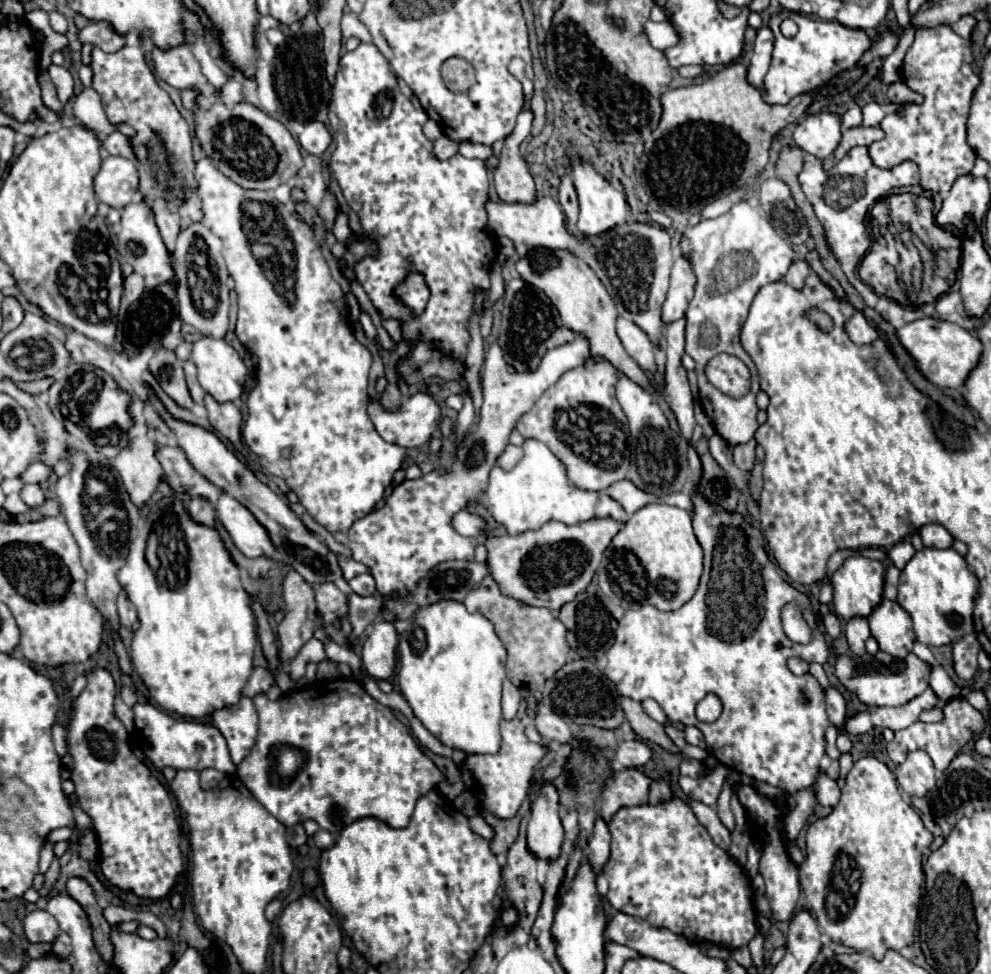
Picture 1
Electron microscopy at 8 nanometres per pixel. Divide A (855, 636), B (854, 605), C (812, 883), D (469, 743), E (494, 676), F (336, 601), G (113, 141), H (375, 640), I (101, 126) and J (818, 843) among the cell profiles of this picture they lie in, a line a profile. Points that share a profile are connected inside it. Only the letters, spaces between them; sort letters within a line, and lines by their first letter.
A
B
C J
D E
F
G
H
I

